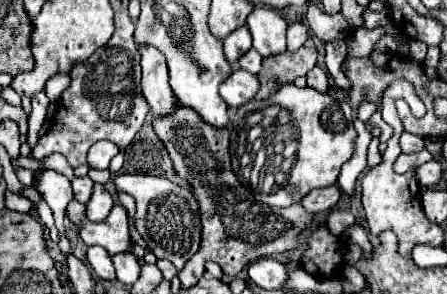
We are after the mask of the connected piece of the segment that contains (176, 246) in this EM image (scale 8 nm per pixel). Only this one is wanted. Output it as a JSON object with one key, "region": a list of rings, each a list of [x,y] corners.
{"region":[[[118,174],[114,178],[118,190],[124,190],[136,198],[136,228],[144,240],[148,240],[152,252],[158,258],[168,258],[178,270],[198,252],[200,248],[200,206],[194,198],[192,188],[170,182],[162,176],[148,174]]]}

